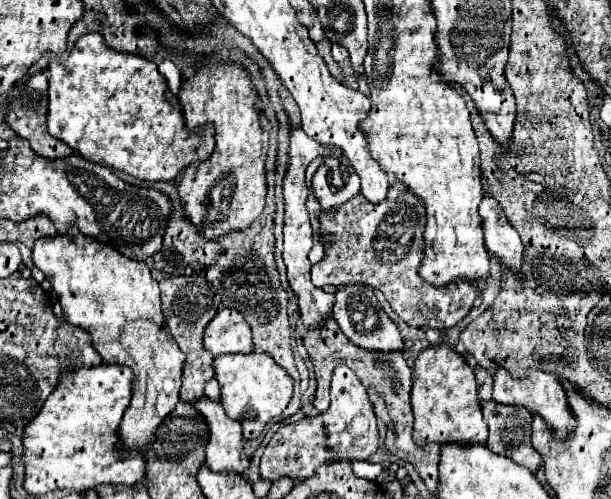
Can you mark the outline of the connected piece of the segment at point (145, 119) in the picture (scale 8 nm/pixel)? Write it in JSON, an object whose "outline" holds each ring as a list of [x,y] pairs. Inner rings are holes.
{"outline":[[[87,33],[77,39],[67,57],[67,65],[49,63],[49,107],[47,129],[53,137],[75,149],[91,163],[99,163],[117,171],[125,171],[141,181],[173,181],[187,165],[205,161],[215,147],[215,131],[203,125],[197,131],[185,129],[185,119],[179,101],[171,95],[167,81],[157,71],[157,65],[139,55],[117,53],[105,47],[99,33]]]}

